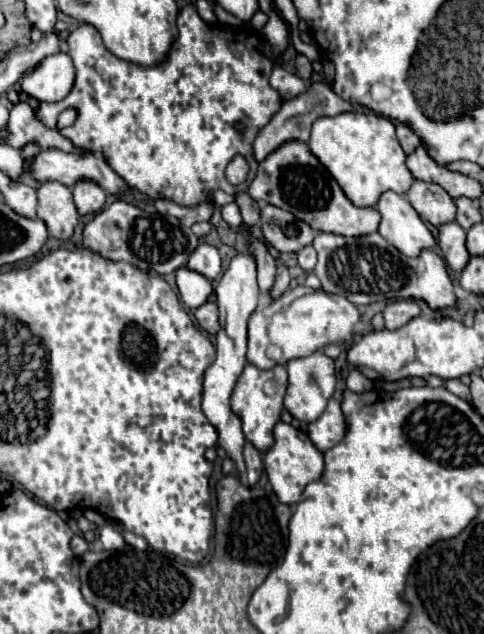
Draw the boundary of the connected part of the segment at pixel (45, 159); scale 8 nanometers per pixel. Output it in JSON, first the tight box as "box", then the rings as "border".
{"box":[28,149,126,195],"border":[[[44,149],[44,151],[40,151],[38,155],[32,157],[32,161],[28,165],[28,173],[34,181],[40,181],[40,183],[60,181],[60,183],[72,187],[80,179],[90,179],[90,181],[96,181],[100,187],[104,187],[108,193],[114,193],[114,195],[122,193],[126,189],[124,179],[120,175],[116,175],[102,157],[88,153],[88,151],[86,153],[64,153],[60,149]]]}

